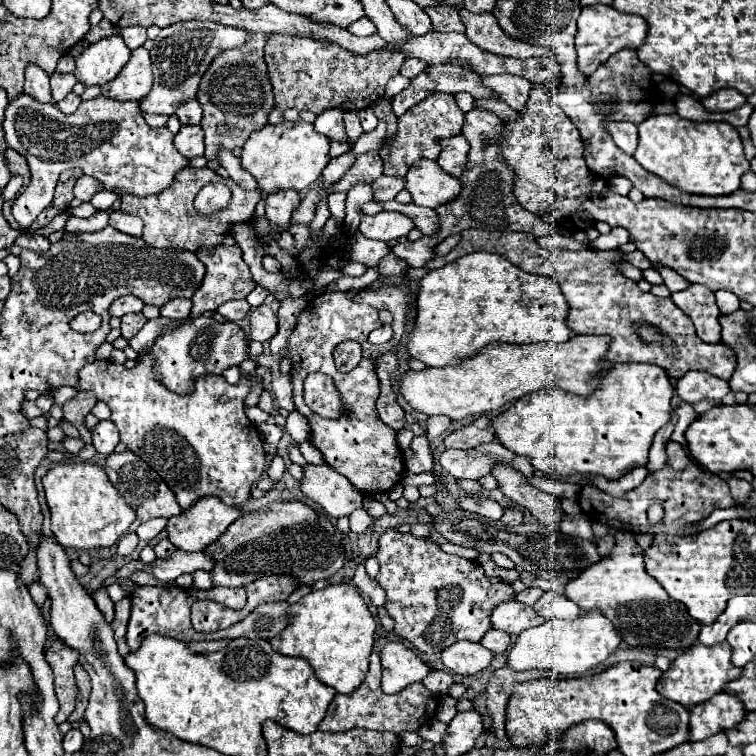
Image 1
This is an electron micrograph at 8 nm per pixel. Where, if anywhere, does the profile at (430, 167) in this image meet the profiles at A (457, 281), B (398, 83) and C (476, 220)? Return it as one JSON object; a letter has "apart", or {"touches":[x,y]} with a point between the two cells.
{"A":"apart","B":"apart","C":{"touches":[453,197]}}

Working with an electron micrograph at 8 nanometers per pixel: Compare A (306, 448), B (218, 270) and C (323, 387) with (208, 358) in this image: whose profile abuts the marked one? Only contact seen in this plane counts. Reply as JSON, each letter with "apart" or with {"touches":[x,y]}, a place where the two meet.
{"A":"apart","B":{"touches":[195,317]},"C":"apart"}

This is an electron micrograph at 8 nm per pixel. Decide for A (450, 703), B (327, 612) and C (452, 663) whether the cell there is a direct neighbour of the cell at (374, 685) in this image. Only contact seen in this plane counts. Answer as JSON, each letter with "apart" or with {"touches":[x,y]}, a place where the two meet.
{"A":{"touches":[437,707]},"B":{"touches":[362,680]},"C":"apart"}

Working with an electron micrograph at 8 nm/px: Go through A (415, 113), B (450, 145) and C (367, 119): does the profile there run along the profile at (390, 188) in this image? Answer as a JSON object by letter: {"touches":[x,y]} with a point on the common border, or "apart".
{"A":{"touches":[393,175]},"B":"apart","C":"apart"}

